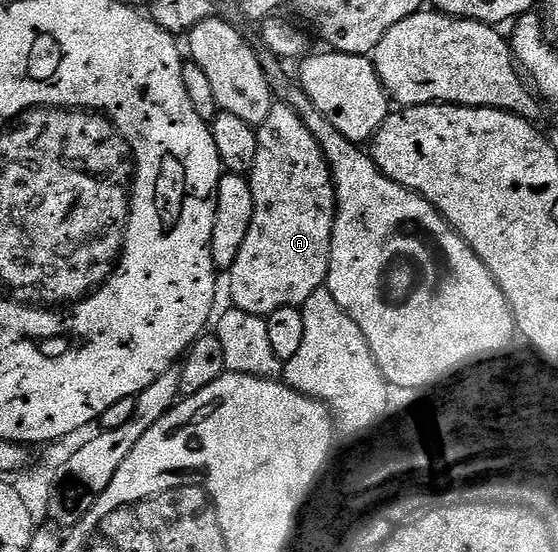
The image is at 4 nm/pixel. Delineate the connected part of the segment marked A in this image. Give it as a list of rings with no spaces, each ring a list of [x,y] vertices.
[[[275,103],[268,111],[268,119],[257,126],[258,146],[256,163],[248,175],[252,187],[252,227],[240,246],[236,263],[228,270],[230,297],[233,308],[248,312],[249,315],[267,318],[280,307],[301,307],[317,289],[326,284],[332,247],[332,227],[336,211],[336,191],[330,168],[320,143],[304,127],[300,115],[292,107]]]

